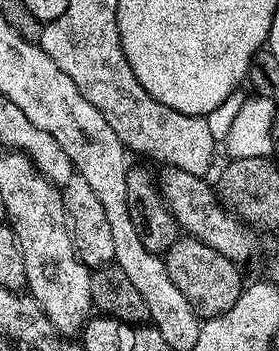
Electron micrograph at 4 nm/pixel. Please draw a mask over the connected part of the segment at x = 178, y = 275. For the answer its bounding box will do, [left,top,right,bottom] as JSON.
[164,235,244,317]

